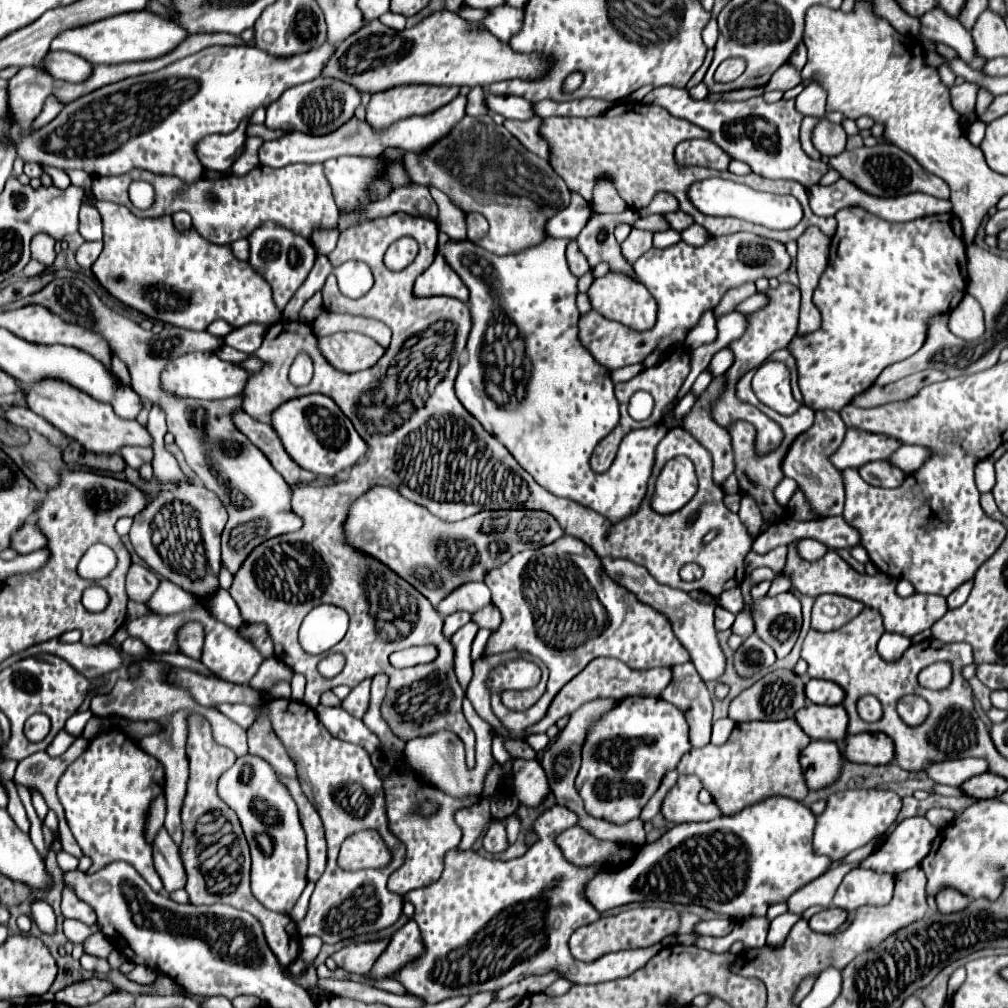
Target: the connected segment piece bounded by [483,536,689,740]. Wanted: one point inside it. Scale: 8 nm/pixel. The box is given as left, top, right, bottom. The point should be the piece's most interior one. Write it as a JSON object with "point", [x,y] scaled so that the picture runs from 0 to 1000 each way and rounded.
{"point":[554,600]}

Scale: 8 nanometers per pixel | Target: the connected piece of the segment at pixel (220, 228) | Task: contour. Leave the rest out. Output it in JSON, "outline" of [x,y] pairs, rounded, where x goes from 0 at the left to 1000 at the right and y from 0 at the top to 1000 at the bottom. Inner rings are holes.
{"outline":[[[291,163],[283,167],[255,165],[243,175],[223,175],[215,179],[197,179],[188,187],[182,187],[182,181],[176,175],[154,175],[152,171],[134,167],[126,175],[106,175],[92,179],[92,192],[96,198],[108,198],[120,204],[126,204],[138,216],[154,216],[164,212],[174,212],[184,208],[191,216],[191,224],[213,242],[231,242],[237,236],[245,236],[253,226],[263,220],[273,220],[301,236],[309,236],[313,226],[332,226],[334,224],[334,204],[320,173],[318,163]],[[132,179],[146,179],[154,187],[154,200],[148,208],[136,208],[128,194],[126,185]]]}

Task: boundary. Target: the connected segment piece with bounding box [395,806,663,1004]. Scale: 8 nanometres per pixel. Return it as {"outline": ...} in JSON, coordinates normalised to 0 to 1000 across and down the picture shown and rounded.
{"outline":[[[549,800],[533,812],[529,823],[535,833],[521,849],[487,853],[469,843],[451,841],[441,847],[441,861],[436,873],[402,887],[402,893],[412,899],[410,913],[416,917],[424,938],[420,948],[392,966],[406,986],[432,996],[455,986],[493,984],[521,968],[543,966],[547,962],[555,962],[570,976],[602,974],[626,968],[658,940],[656,937],[648,937],[646,940],[604,944],[586,956],[568,952],[563,940],[566,927],[596,909],[582,889],[578,889],[578,881],[582,881],[586,869],[602,863],[602,857],[570,861],[551,837],[551,829],[572,815],[574,810],[570,806]]]}

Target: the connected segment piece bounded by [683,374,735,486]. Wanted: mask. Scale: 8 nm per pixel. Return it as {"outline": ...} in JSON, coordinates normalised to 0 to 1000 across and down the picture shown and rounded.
{"outline":[[[711,373],[697,393],[689,399],[684,411],[678,415],[678,425],[693,437],[705,450],[707,450],[707,476],[717,482],[717,478],[727,470],[727,448],[725,448],[725,435],[719,425],[714,424],[709,417],[705,417],[705,407],[701,403],[713,397],[713,391],[719,389],[721,373]]]}

